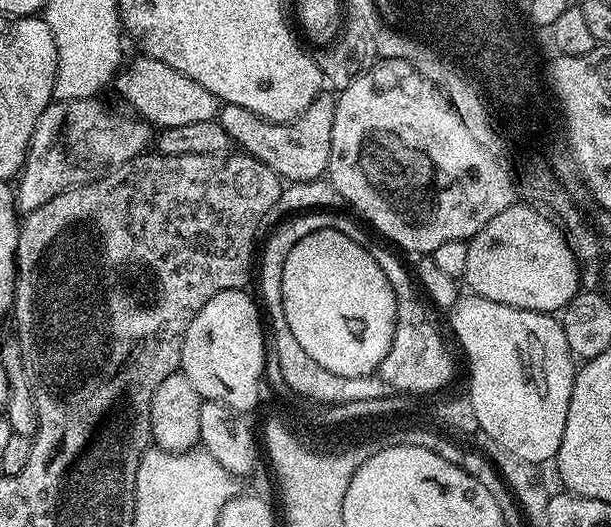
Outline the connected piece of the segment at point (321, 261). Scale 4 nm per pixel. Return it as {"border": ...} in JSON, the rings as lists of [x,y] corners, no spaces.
{"border":[[[319,228],[311,234],[303,234],[294,247],[286,250],[286,259],[282,269],[282,299],[284,300],[284,316],[288,316],[288,328],[292,328],[292,336],[304,347],[304,352],[316,360],[321,368],[334,373],[338,377],[368,377],[381,367],[384,356],[388,356],[388,348],[392,348],[392,338],[396,328],[396,296],[392,292],[392,284],[388,284],[388,276],[380,272],[380,264],[372,260],[369,249],[361,246],[354,238],[349,238],[342,230],[326,230]]]}

